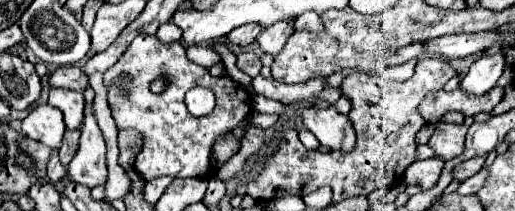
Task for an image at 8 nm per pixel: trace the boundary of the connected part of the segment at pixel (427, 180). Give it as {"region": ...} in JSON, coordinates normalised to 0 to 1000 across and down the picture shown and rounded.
{"region":[[[849,739],[802,768],[786,815],[786,863],[790,872],[814,872],[817,900],[833,900],[845,882],[845,863],[860,806],[860,777],[864,777],[864,758],[849,749]]]}

